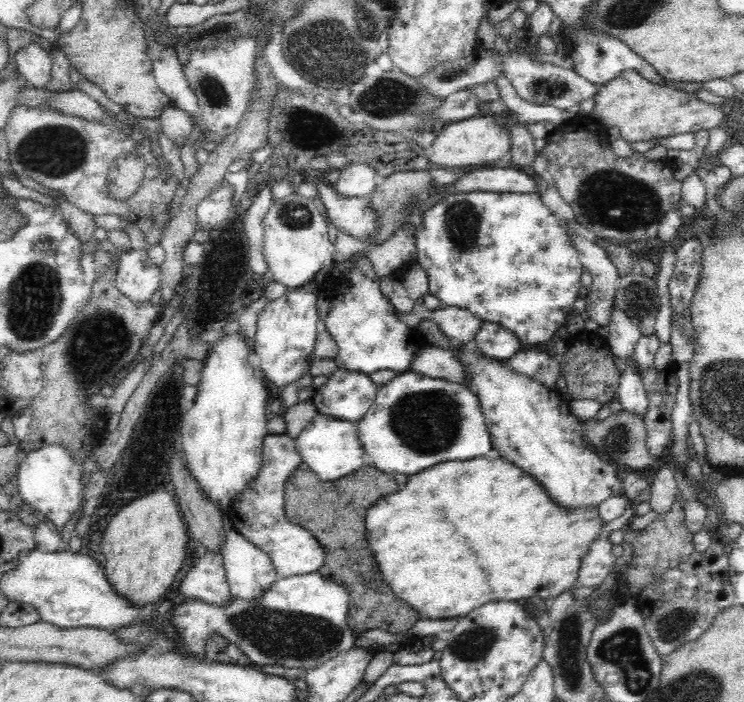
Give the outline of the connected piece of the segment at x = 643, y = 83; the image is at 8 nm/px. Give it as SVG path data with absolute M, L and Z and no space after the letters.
M623 71L611 82L602 85L596 94L596 107L590 116L606 128L620 127L626 141L652 141L660 136L712 131L724 123L724 112L719 105L707 104L695 93L686 93L665 85L650 83L638 71Z

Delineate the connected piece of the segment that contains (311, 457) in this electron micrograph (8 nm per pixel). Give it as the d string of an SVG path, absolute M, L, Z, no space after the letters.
M318 412L309 425L303 426L300 436L295 440L295 445L303 462L315 472L322 482L340 480L344 476L354 474L368 462L359 439L358 424Z

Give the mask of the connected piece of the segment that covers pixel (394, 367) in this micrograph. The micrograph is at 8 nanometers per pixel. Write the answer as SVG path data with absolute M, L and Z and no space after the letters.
M354 253L349 262L349 271L342 271L335 279L338 289L338 306L328 307L325 316L325 328L334 337L338 346L335 356L338 369L372 374L382 369L397 373L408 371L413 352L426 343L416 342L414 329L402 322L392 302L380 289L380 278L374 270L372 261L362 253Z

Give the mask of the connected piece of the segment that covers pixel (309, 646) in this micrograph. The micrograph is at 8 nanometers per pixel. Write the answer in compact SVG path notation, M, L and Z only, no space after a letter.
M314 572L280 578L257 599L242 599L233 595L226 606L209 604L204 599L180 599L170 608L170 624L174 628L176 652L207 660L206 642L210 636L220 636L235 644L255 666L284 666L302 670L318 668L339 653L354 648L356 635L347 618L350 600L345 587L326 580Z

